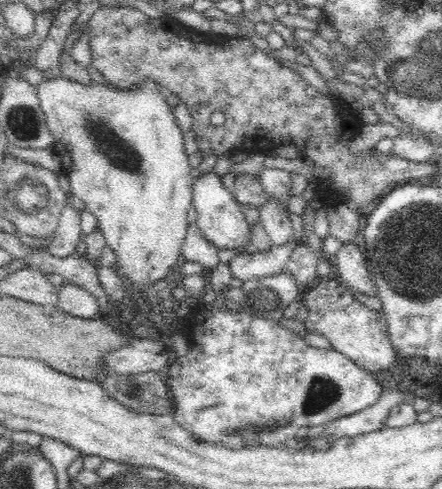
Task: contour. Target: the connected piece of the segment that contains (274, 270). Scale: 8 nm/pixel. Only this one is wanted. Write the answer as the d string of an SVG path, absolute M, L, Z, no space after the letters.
M292 238L286 242L286 244L280 246L272 245L272 248L267 251L252 250L245 254L239 254L229 261L229 269L232 272L233 277L242 280L243 283L248 280L271 278L283 274L283 272L288 271L286 268L286 262L288 262L290 254L292 254L292 251L298 246L298 244L306 243L305 241L298 243L296 238Z

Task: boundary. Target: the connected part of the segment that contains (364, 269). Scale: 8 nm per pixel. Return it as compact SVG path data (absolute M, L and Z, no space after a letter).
M358 241L343 244L331 260L334 275L342 284L345 282L350 291L375 296L378 289L368 270L367 255L360 250Z

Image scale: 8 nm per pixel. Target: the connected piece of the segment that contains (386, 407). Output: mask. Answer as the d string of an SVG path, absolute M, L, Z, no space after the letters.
M385 389L376 404L372 404L356 414L330 421L322 434L328 438L330 436L334 436L336 439L340 437L352 438L374 432L374 430L385 429L386 418L390 414L390 410L396 408L402 401L414 398L405 390Z

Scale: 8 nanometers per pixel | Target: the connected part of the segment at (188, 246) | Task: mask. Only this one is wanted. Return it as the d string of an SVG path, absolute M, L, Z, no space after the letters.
M189 223L185 240L181 248L181 261L195 262L202 268L207 268L209 271L216 270L220 264L218 253L220 249L209 243L198 228L196 223Z

